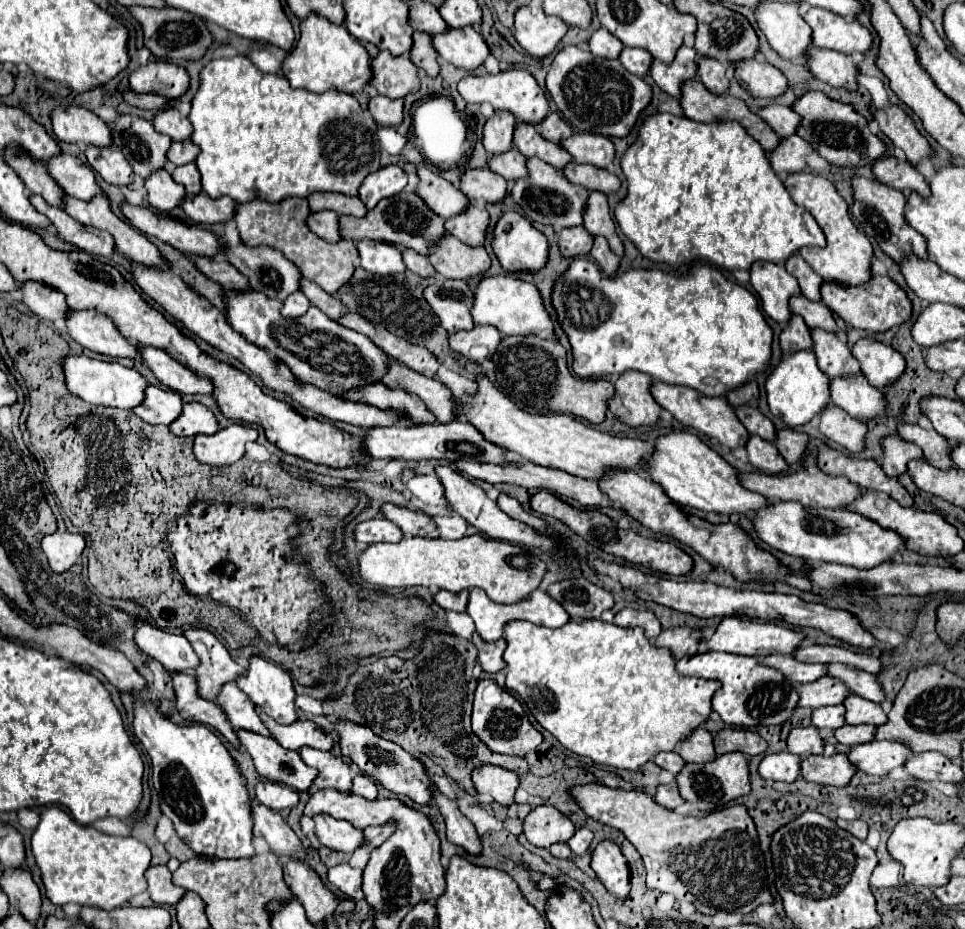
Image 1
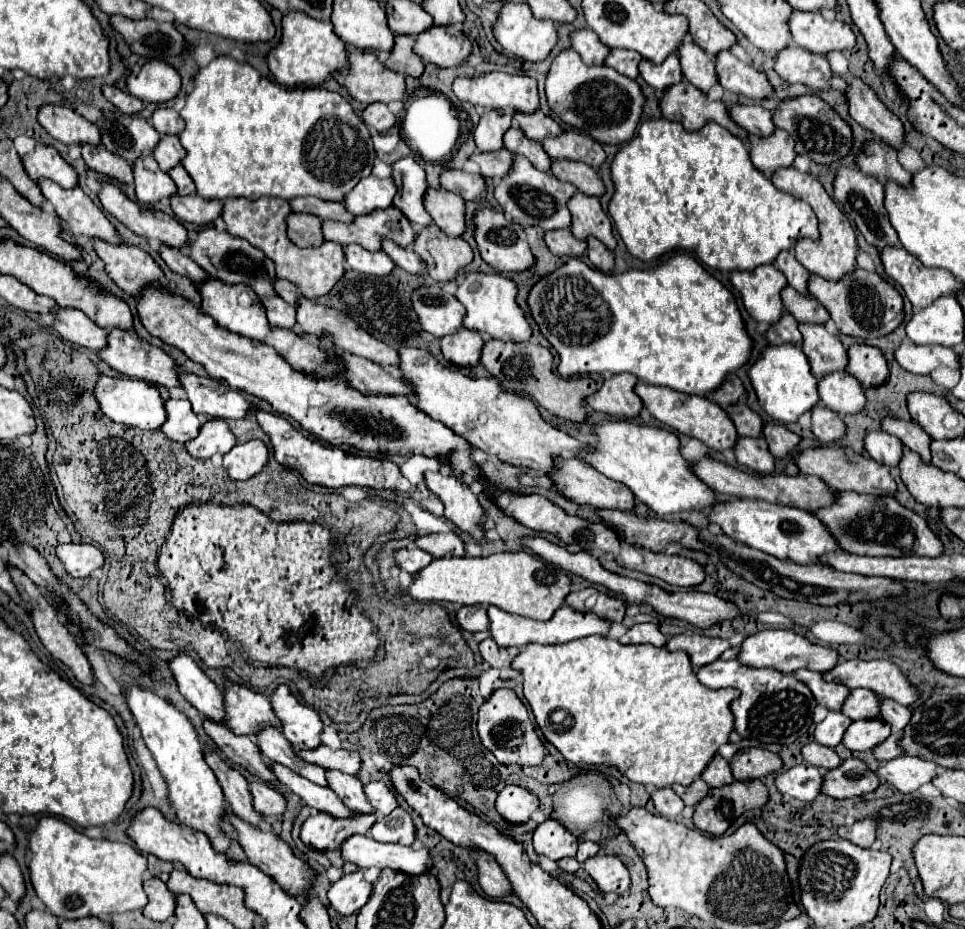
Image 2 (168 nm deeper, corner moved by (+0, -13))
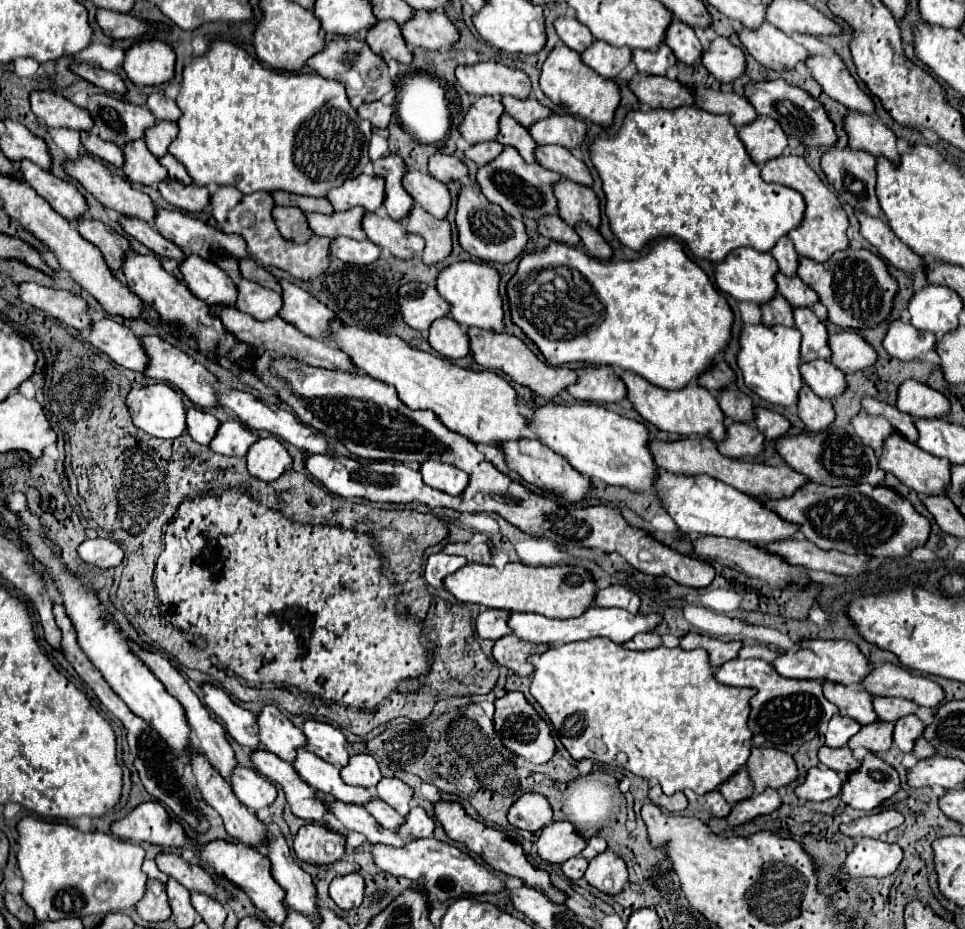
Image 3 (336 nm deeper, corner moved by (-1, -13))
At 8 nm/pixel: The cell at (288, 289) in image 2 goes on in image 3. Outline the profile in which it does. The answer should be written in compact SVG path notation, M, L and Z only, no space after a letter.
M244 259L244 263L240 263L240 271L242 271L242 277L248 279L248 281L254 281L262 287L268 287L276 293L282 293L282 287L280 287L280 281L270 273L266 271L262 265L258 265L256 261L252 259Z

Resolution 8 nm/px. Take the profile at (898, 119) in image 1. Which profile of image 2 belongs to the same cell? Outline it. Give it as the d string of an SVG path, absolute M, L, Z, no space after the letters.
M847 73L843 77L843 81L847 83L845 97L847 97L847 105L849 105L849 115L859 125L869 129L875 137L879 137L881 141L899 149L903 145L903 123L899 121L899 117L893 115L879 101L875 91L869 85L865 85L859 77Z

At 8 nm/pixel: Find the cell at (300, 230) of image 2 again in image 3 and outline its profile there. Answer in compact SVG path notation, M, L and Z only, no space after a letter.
M274 207L274 221L284 239L292 243L306 243L314 233L308 225L308 217L298 207Z

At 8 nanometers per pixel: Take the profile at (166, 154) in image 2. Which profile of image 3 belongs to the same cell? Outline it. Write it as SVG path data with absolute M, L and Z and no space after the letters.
M158 121L156 127L148 129L148 135L144 135L148 149L152 151L154 157L164 157L168 155L168 147L170 143L176 139L178 135L178 125L170 123L170 121Z

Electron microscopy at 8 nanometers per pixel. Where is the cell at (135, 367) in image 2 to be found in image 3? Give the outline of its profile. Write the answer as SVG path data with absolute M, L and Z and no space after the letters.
M154 335L140 337L140 343L142 343L144 353L148 357L148 365L142 371L142 375L152 377L152 379L162 381L162 383L170 383L174 389L178 389L180 393L184 393L192 403L196 403L200 407L216 407L216 389L214 389L216 377L206 367L202 367L200 363L196 363L184 351L176 349L174 345L166 343L166 341L162 341L162 339L154 337Z

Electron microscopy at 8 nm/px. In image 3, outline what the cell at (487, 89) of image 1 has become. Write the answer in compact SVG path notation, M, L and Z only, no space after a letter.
M476 63L472 67L456 67L456 79L468 95L484 97L504 97L512 95L516 99L528 99L532 85L524 71L506 67L502 63Z

